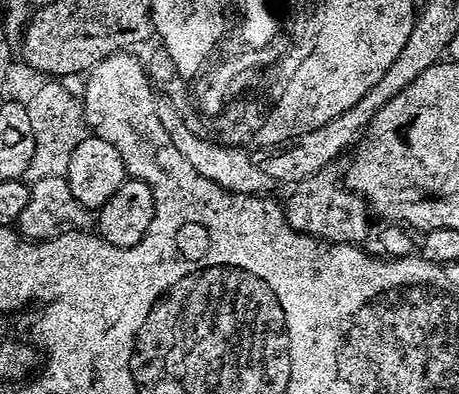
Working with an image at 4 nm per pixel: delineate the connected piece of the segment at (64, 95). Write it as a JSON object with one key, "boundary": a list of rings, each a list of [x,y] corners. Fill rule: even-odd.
{"boundary":[[[45,80],[41,87],[27,98],[27,116],[31,116],[31,128],[35,131],[35,156],[27,168],[25,178],[38,182],[47,176],[64,178],[71,164],[75,148],[87,137],[85,112],[82,103],[57,80]]]}

